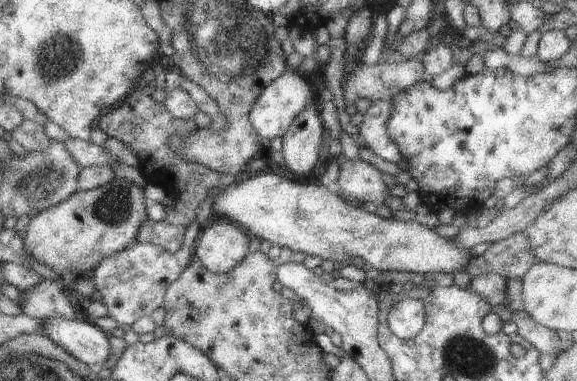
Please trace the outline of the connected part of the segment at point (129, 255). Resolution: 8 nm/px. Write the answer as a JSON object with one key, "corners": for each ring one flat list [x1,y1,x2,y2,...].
{"corners":[[134,240,124,249,106,256,89,274,94,289,100,293,107,315,116,319,121,327,128,329,141,317,150,316,155,309,163,307,168,286,181,274,182,267,174,254,152,244]]}

